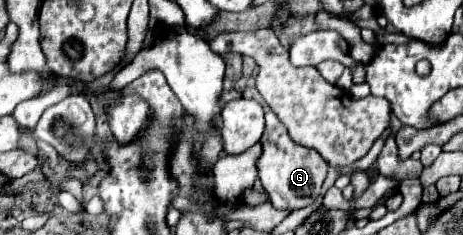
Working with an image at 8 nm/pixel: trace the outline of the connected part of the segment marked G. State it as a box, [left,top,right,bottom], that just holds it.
[256,111,328,211]

